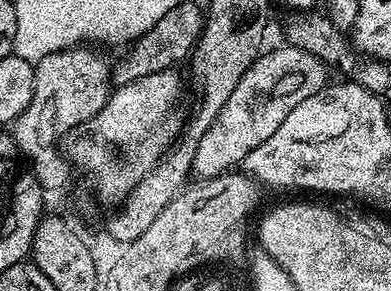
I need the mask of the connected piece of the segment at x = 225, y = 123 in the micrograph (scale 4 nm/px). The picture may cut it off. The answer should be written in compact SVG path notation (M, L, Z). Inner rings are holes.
M281 43L270 53L269 50L262 52L257 61L251 63L243 79L239 79L239 87L231 91L231 99L223 103L223 111L219 111L215 123L211 123L203 139L199 139L192 176L197 179L219 177L240 166L241 160L255 151L263 139L271 139L271 135L275 135L275 127L279 127L279 123L283 123L283 119L287 119L287 115L291 115L303 99L325 88L325 72L325 62L288 43Z

